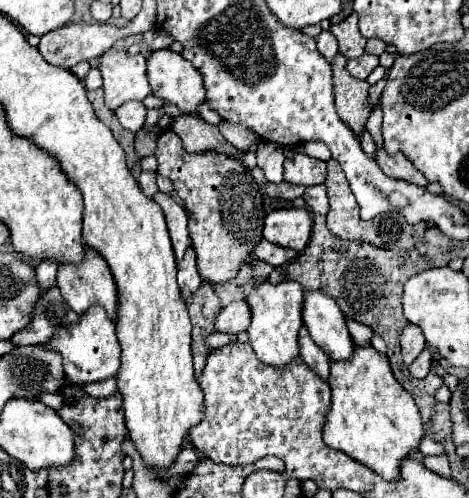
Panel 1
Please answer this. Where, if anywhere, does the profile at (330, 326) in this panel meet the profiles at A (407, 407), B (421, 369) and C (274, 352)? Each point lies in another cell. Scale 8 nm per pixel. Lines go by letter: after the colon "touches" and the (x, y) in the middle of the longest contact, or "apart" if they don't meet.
A: touches (344, 359)
B: apart
C: touches (302, 308)

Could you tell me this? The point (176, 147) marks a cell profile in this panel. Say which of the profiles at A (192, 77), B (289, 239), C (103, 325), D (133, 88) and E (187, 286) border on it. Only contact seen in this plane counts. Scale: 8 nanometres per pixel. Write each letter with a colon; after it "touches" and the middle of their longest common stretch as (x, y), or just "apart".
A: apart
B: touches (263, 225)
C: apart
D: apart
E: touches (196, 262)

